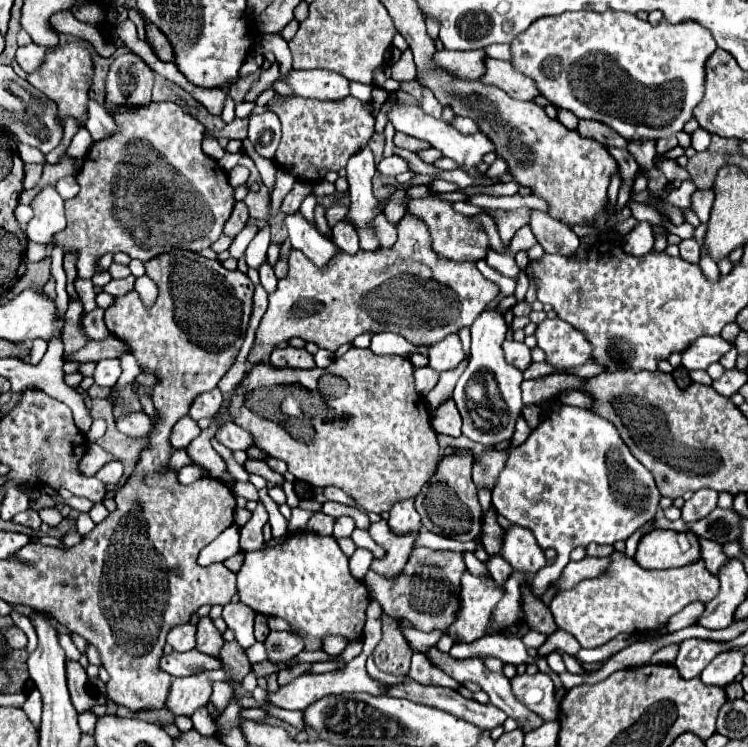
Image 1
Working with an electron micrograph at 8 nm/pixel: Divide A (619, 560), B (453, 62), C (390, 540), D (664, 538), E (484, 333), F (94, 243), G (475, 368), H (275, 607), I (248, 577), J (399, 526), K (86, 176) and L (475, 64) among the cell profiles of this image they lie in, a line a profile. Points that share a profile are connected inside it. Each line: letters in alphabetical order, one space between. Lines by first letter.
A
B L
C
D
E G
F K
H I
J

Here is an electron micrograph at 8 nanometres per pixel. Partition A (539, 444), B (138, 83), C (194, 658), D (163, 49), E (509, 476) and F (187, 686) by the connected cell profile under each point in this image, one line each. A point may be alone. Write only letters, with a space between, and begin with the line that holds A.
A E
B
C
D
F

